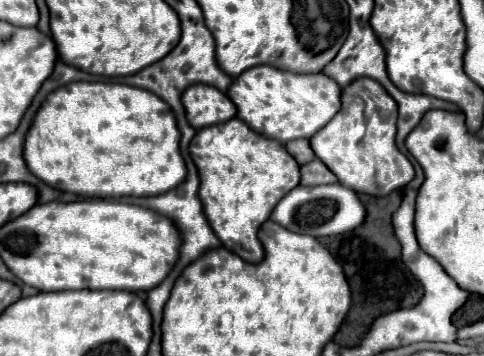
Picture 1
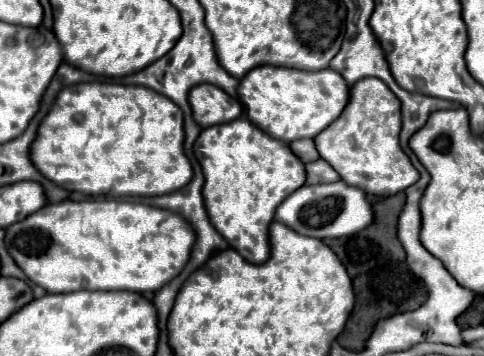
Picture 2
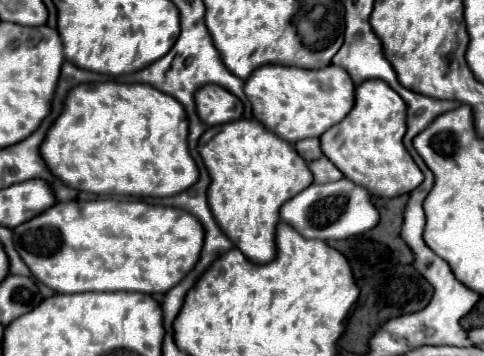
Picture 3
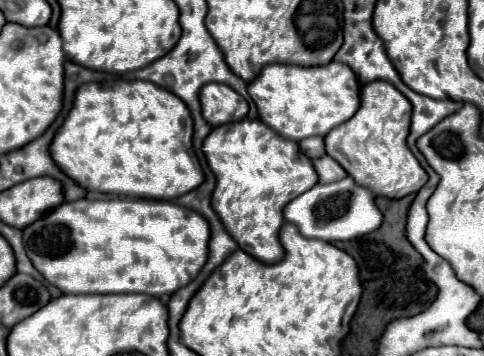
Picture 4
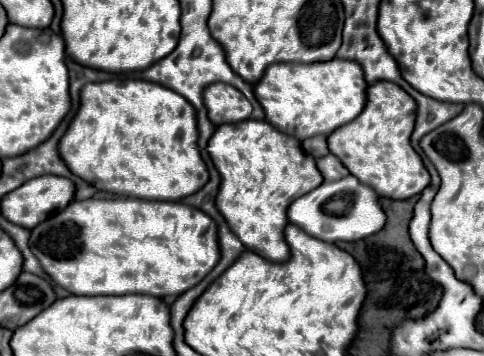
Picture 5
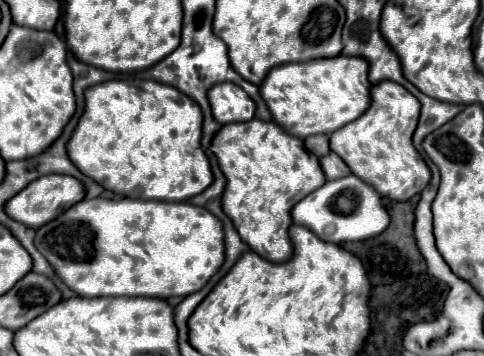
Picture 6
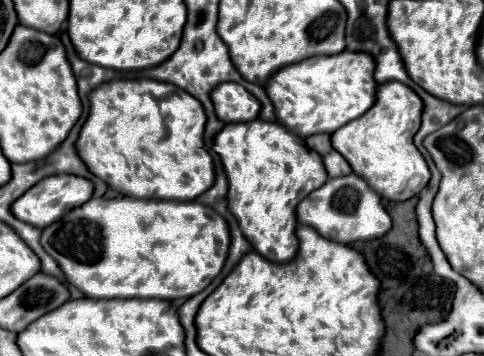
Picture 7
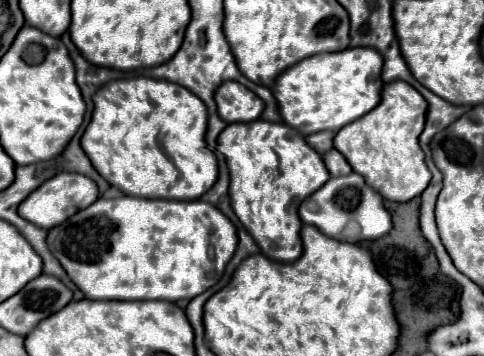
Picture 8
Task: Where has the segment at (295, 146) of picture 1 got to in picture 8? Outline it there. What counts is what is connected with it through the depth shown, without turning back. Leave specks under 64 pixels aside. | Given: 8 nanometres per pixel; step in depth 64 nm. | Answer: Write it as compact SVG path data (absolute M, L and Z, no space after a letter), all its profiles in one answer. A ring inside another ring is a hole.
M316 132L306 136L306 142L318 152L318 154L326 154L328 150L334 148L334 132Z

